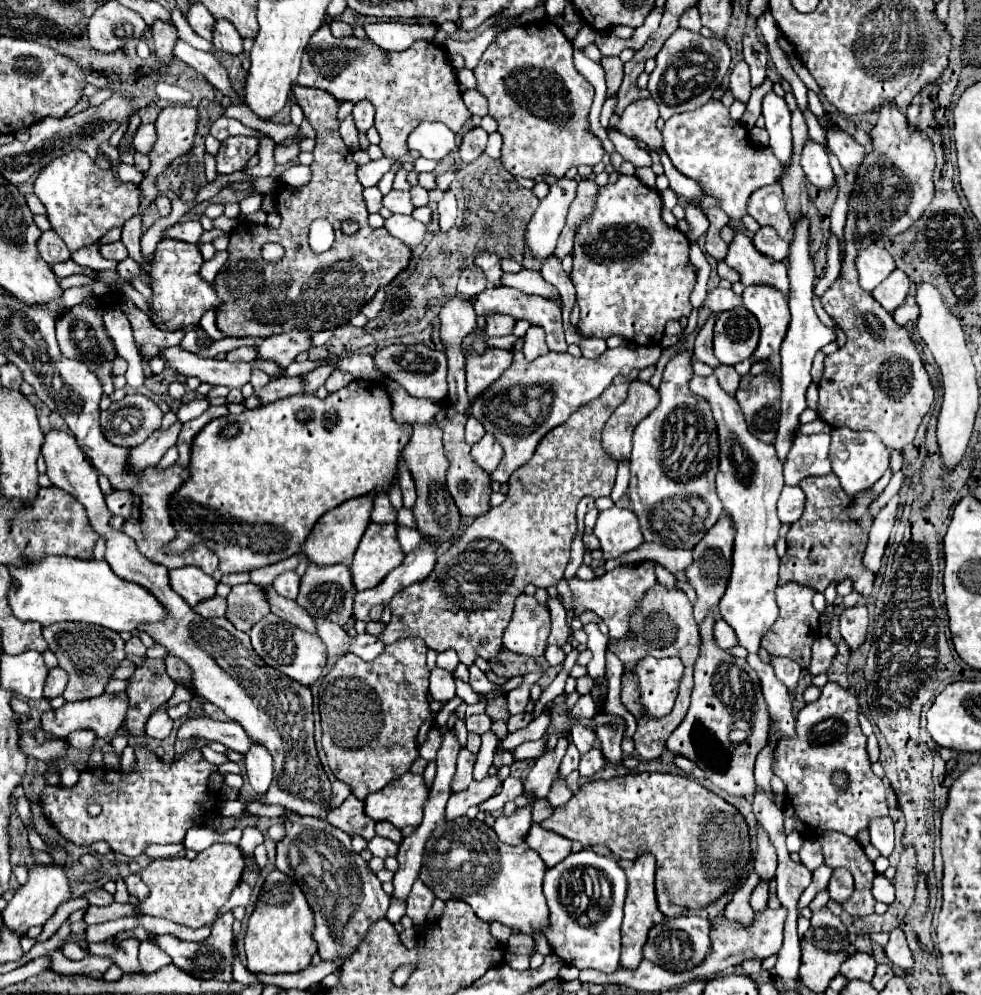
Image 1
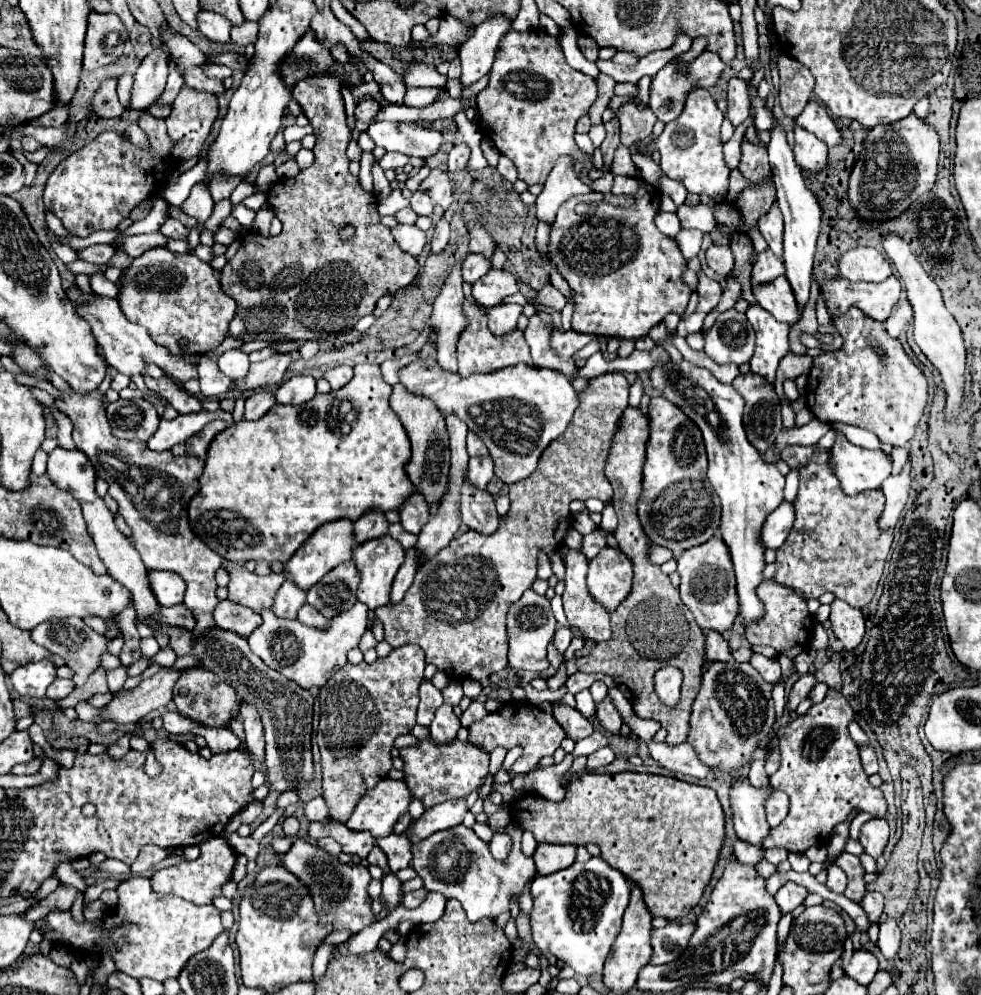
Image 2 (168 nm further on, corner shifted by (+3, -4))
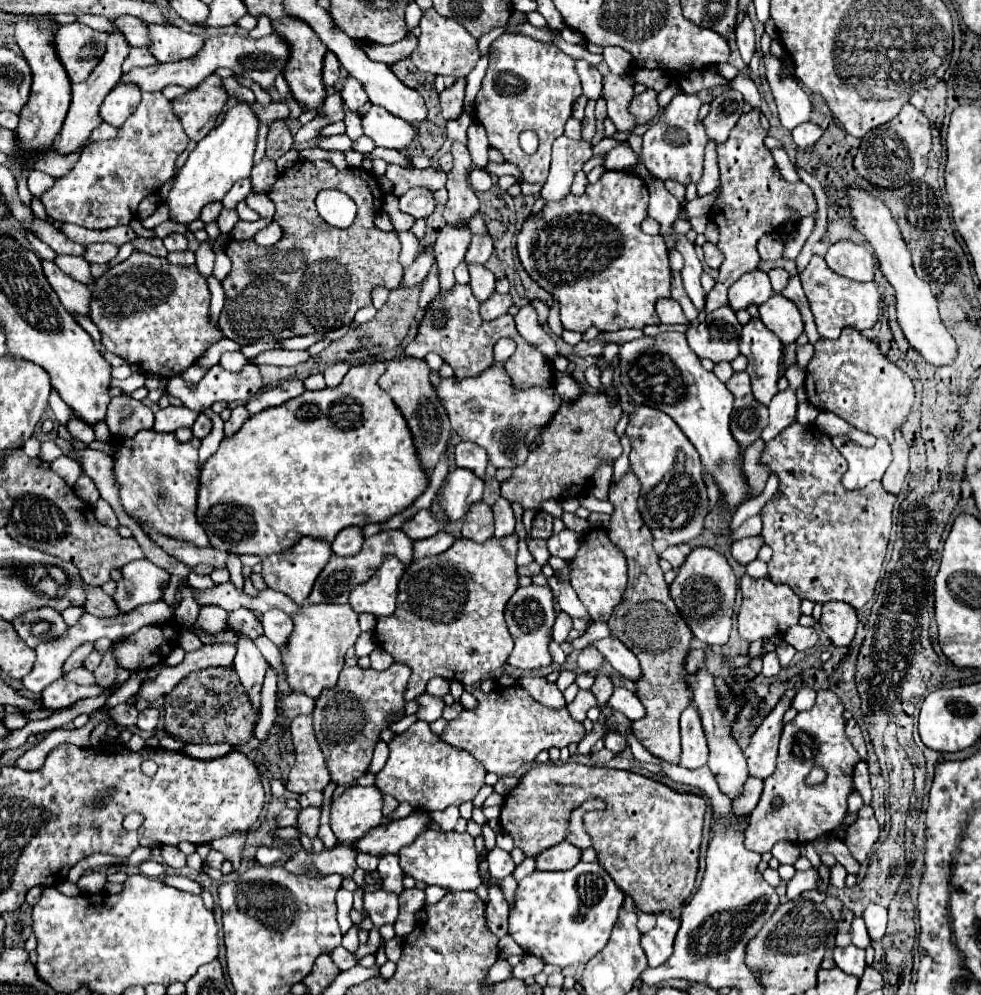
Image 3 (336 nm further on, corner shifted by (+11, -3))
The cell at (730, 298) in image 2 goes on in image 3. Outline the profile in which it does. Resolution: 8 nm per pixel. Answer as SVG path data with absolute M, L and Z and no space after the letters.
M751 110L739 118L729 138L723 144L717 144L719 170L721 170L721 194L711 208L711 220L719 226L719 244L725 260L719 268L717 284L707 294L705 312L715 308L729 306L727 290L729 286L745 272L751 272L759 266L759 252L755 248L757 240L765 232L777 232L785 220L789 220L789 208L797 210L799 216L807 216L817 210L815 196L807 184L791 184L779 176L773 176L773 158L769 148L765 148L763 138L767 130L759 122L761 112Z

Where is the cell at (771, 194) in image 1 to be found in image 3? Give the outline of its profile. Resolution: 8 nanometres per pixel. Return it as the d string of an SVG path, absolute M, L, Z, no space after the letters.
M767 232L757 242L757 250L761 260L779 260L783 256L783 244L777 232Z

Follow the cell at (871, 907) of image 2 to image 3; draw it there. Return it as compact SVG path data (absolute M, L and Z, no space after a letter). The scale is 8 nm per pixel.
M861 918L853 920L853 924L851 924L851 936L853 936L853 944L857 948L867 948L871 944L867 928L865 928L865 922Z

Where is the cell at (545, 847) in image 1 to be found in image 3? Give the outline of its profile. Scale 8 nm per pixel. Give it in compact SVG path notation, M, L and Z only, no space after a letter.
M561 842L557 846L551 846L543 850L535 862L537 870L571 870L579 862L581 850L569 842Z

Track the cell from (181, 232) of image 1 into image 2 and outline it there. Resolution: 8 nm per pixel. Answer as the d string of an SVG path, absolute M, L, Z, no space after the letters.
M155 231L155 233L147 233L147 235L131 235L131 237L125 237L117 245L117 249L125 251L129 257L139 257L147 249L163 247L165 243L167 243L167 237L163 237L159 231Z

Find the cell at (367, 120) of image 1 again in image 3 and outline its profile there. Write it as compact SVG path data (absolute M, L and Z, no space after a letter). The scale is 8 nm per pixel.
M351 76L345 80L341 96L343 96L343 100L345 100L347 108L349 108L351 112L355 112L355 114L357 114L357 112L359 112L359 108L367 102L367 94L365 94L365 90L363 90L363 88L361 88L361 84L359 84L357 80L353 80Z

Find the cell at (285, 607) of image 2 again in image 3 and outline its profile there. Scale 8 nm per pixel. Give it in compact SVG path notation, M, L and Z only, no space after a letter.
M267 610L261 618L261 624L263 624L265 636L279 648L281 644L285 644L285 640L289 638L289 632L293 630L291 618L281 610Z

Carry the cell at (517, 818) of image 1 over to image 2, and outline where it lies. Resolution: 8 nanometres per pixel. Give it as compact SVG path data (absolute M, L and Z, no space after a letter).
M495 833L493 841L489 843L493 857L495 857L497 861L501 861L501 863L507 861L507 857L509 857L509 853L511 853L511 845L513 845L513 843L511 843L511 837L509 837L507 833Z

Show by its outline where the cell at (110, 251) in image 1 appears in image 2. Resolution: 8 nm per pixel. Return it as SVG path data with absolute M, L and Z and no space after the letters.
M91 245L77 251L77 257L95 265L105 265L113 257L115 249L111 245Z

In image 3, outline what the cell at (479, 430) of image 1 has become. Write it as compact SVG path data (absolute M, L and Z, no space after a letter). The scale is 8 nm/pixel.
M459 442L455 446L455 460L457 460L457 466L473 470L479 478L485 476L487 452L481 446L477 446L473 442Z

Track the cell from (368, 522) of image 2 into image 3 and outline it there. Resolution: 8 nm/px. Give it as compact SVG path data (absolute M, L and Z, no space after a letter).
M353 526L353 528L345 528L335 536L335 540L331 542L331 550L335 556L353 556L363 548L363 542L365 542L363 530Z

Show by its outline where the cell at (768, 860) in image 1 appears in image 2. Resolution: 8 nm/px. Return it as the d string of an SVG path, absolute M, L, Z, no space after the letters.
M747 777L735 779L731 783L729 801L737 837L753 845L761 845L763 837L767 837L769 833L769 823L765 819L765 801L771 793L771 787L755 789Z

